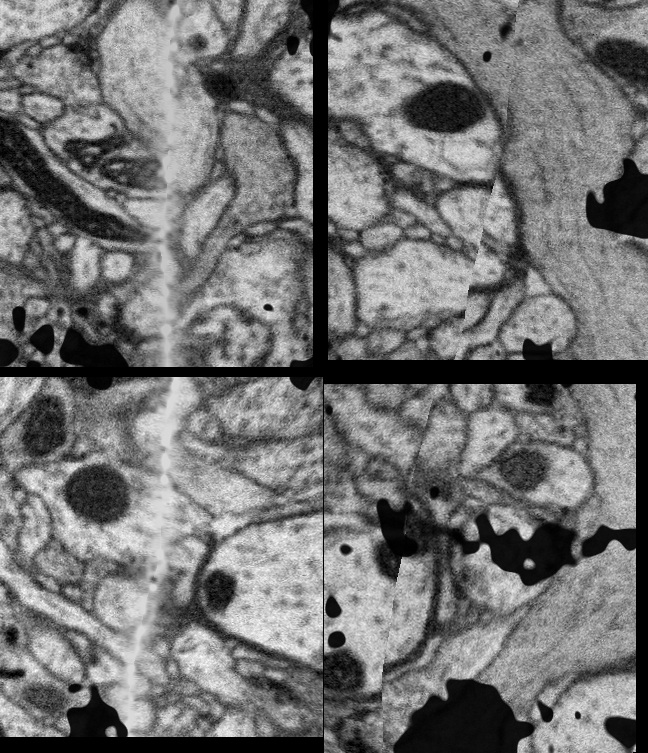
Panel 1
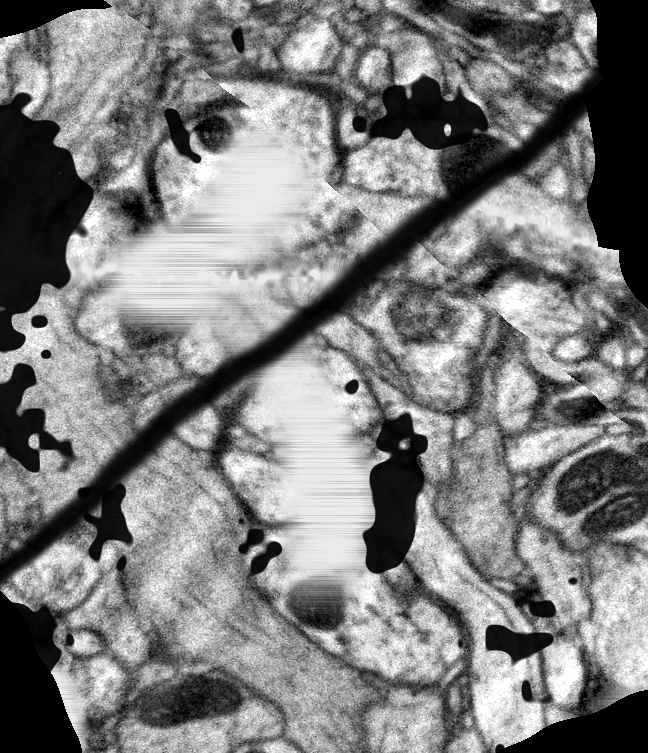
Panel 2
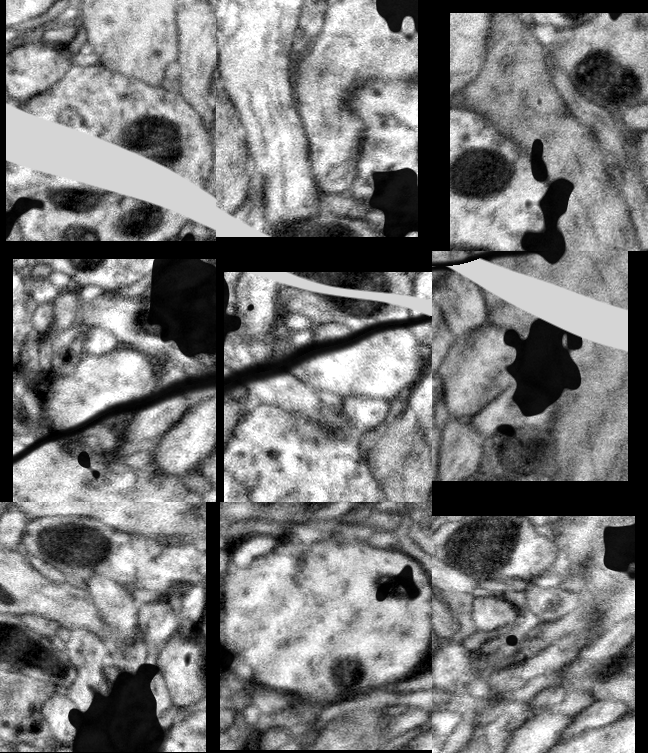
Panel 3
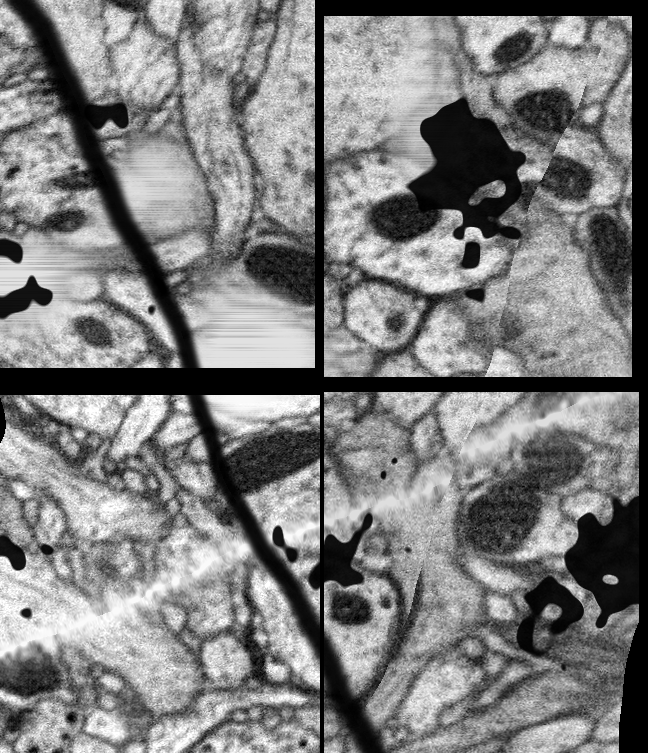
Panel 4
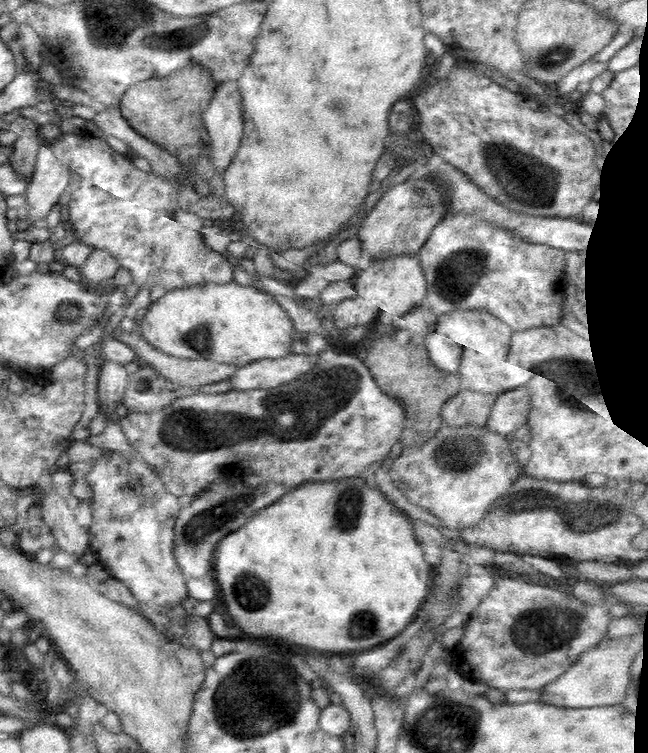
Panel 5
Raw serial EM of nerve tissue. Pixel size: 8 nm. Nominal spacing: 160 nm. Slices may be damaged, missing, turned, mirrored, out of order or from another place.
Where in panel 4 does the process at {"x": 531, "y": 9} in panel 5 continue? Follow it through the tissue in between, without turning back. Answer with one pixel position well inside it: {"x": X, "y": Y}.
{"x": 558, "y": 93}

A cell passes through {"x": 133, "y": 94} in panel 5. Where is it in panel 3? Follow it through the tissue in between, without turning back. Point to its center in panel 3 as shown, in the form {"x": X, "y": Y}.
{"x": 217, "y": 183}

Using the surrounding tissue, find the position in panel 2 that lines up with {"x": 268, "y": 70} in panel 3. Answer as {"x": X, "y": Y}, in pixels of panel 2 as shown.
{"x": 478, "y": 636}

